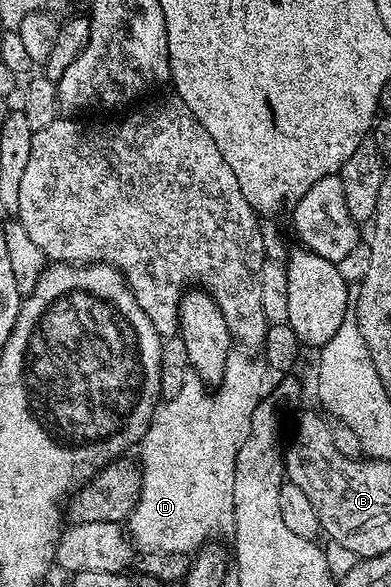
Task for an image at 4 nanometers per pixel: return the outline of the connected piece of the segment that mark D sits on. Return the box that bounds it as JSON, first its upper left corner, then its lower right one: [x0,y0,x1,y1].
[129,350,253,554]

